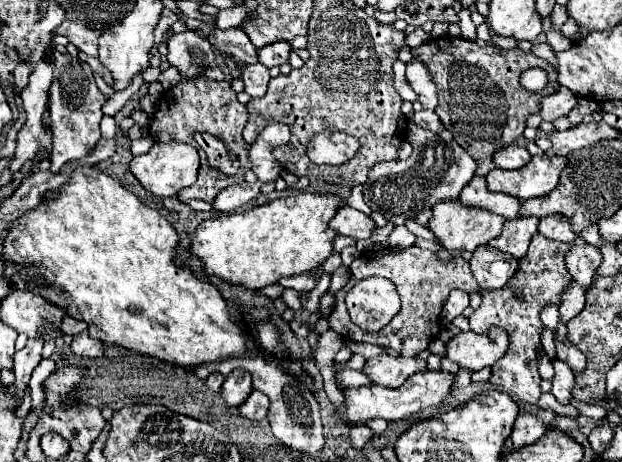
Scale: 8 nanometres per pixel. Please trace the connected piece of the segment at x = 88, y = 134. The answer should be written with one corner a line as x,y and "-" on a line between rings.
54,52
54,82
50,88
50,126
54,132
54,150
50,154
50,162
54,156
52,172
58,172
64,164
88,156
96,142
100,140
100,120
102,120
102,92
94,82
92,68
86,62
80,62
76,56
66,52

